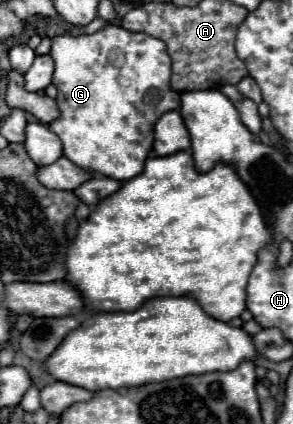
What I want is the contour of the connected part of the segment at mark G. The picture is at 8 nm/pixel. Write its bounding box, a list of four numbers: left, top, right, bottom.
[49,24,179,182]

